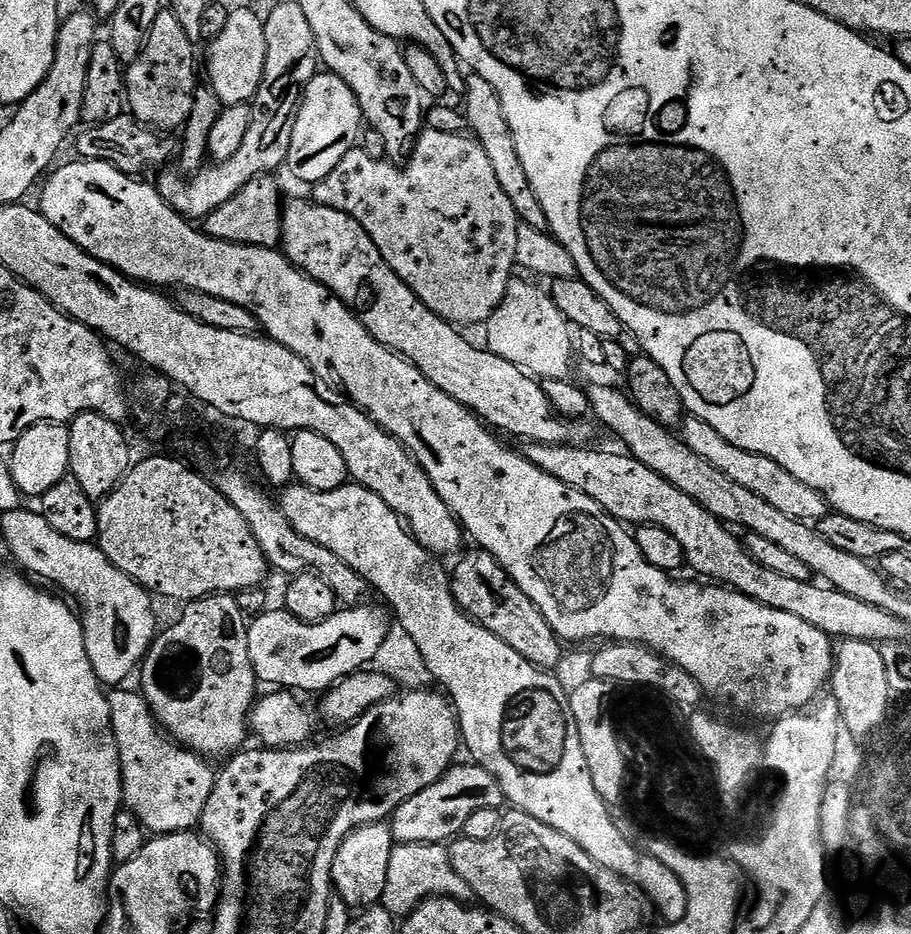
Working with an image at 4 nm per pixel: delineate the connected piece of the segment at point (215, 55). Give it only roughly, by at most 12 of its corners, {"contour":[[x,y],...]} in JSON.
{"contour":[[240,8],[207,45],[221,105],[248,104],[266,70],[261,13]]}

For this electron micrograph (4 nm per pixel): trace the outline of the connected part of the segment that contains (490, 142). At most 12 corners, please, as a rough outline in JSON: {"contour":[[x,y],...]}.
{"contour":[[472,74],[462,111],[469,133],[521,222],[549,231],[502,102]]}

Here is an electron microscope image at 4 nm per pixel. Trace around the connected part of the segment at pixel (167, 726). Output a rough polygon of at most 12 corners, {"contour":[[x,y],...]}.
{"contour":[[232,594],[185,603],[138,688],[175,743],[228,758],[258,681]]}

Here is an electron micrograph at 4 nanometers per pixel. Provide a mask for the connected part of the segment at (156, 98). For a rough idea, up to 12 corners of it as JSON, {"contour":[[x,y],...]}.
{"contour":[[171,10],[124,73],[126,108],[157,133],[193,109],[196,49]]}

